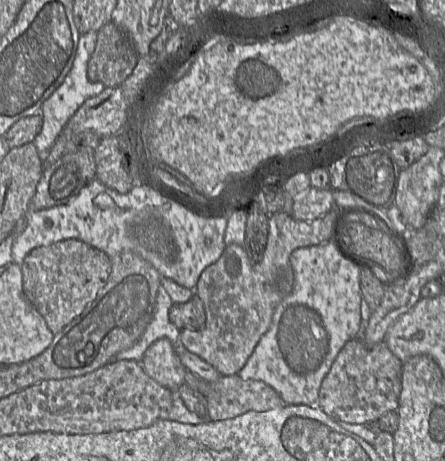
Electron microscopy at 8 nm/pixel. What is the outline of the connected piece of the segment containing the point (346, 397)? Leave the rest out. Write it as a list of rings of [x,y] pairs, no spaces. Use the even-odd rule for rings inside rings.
[[[361,337],[348,341],[338,353],[328,374],[322,381],[317,406],[335,420],[353,424],[364,424],[372,419],[379,419],[389,411],[397,411],[401,392],[403,362],[388,348],[384,341],[367,345]]]

